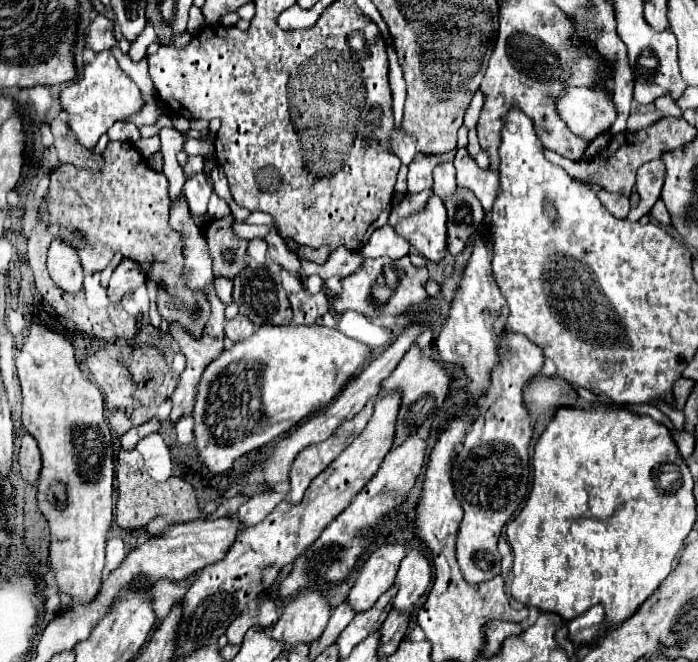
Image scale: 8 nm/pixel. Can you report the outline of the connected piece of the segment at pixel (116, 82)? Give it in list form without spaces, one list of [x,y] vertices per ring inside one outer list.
[[[109,50],[99,52],[95,62],[85,66],[83,78],[73,80],[61,92],[61,106],[69,114],[69,128],[85,148],[95,148],[101,134],[105,134],[115,122],[123,122],[127,116],[137,114],[143,104],[145,102],[137,84],[119,68],[115,56]]]

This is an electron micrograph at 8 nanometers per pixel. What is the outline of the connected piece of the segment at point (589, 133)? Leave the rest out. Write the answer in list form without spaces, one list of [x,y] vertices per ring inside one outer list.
[[[567,88],[555,96],[555,110],[567,128],[585,140],[595,140],[615,122],[613,100],[601,90]]]

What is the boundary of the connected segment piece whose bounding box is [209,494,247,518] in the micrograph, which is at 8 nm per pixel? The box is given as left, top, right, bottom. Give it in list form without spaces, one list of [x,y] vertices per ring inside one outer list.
[[[239,494],[239,496],[233,496],[233,498],[227,498],[227,500],[223,500],[223,502],[217,506],[217,510],[215,510],[209,518],[225,518],[225,516],[233,516],[245,500],[247,500],[247,496],[241,496],[241,494]]]

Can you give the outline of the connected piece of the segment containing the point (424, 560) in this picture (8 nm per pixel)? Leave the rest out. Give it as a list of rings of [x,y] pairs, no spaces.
[[[417,548],[409,550],[409,554],[401,560],[401,568],[395,578],[399,592],[393,600],[393,606],[403,608],[403,610],[411,610],[419,602],[423,592],[427,590],[429,582],[431,582],[429,558]]]

